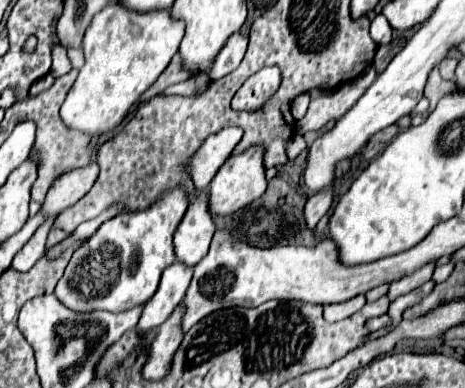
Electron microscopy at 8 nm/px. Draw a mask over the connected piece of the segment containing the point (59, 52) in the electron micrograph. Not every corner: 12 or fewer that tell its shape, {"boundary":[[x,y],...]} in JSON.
{"boundary":[[52,46],[50,74],[58,78],[72,70],[66,48]]}

